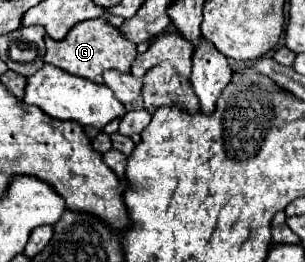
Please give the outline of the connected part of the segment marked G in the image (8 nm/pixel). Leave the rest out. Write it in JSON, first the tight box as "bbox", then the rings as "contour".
{"bbox":[45,18,137,84],"contour":[[[95,18],[95,20],[83,20],[77,26],[71,28],[71,32],[63,40],[51,40],[45,36],[47,44],[47,54],[45,62],[53,64],[69,74],[75,74],[79,78],[87,78],[95,84],[101,82],[101,74],[105,70],[119,70],[119,72],[129,72],[131,64],[137,58],[137,48],[131,40],[127,40],[115,26],[111,26],[105,18]]]}

